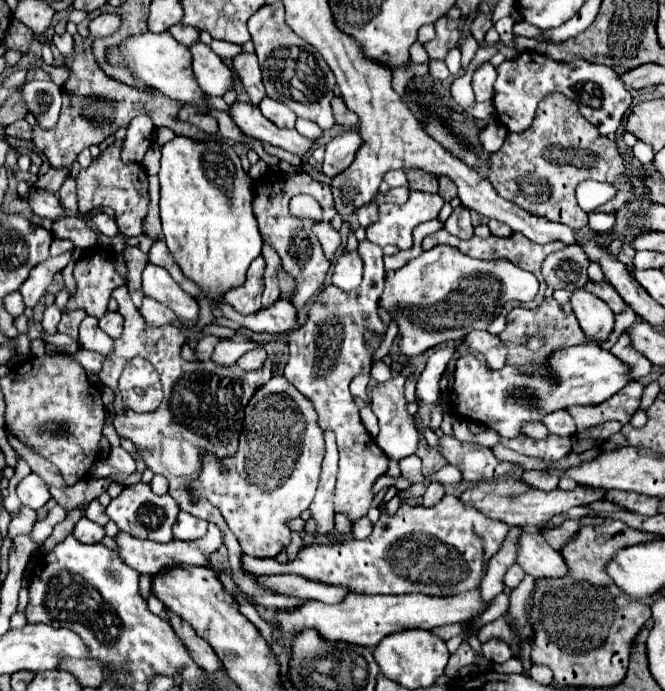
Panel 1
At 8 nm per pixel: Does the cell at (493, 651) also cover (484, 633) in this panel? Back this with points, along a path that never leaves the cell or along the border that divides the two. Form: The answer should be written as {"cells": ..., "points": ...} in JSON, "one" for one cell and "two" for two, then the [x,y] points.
{"cells":"two","points":[[483,644],[494,637],[503,639],[512,647],[513,656]]}

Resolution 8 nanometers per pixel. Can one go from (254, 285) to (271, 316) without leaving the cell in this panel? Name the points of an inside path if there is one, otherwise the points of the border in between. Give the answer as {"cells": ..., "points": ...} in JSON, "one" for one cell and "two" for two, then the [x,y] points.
{"cells":"two","points":[[223,297],[229,303],[229,306],[233,307],[233,310],[244,315],[255,314],[263,306]]}

